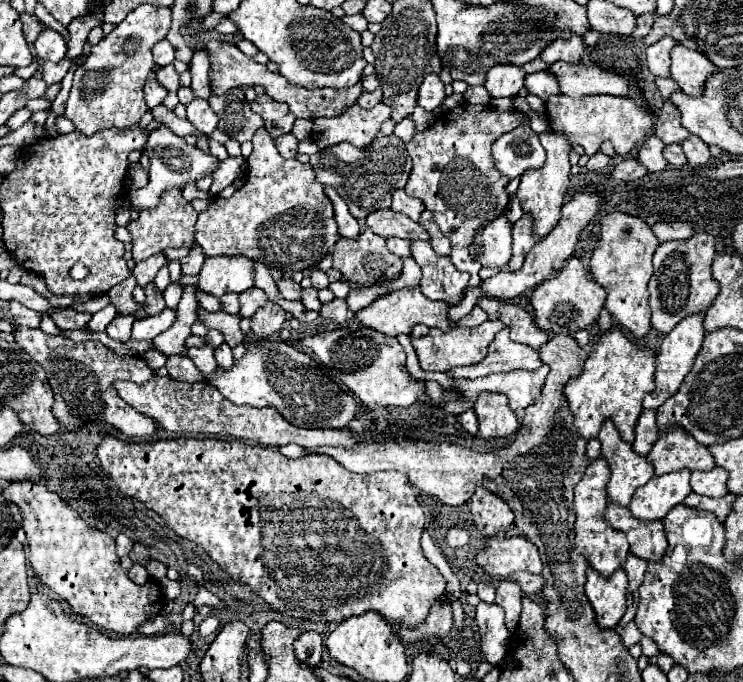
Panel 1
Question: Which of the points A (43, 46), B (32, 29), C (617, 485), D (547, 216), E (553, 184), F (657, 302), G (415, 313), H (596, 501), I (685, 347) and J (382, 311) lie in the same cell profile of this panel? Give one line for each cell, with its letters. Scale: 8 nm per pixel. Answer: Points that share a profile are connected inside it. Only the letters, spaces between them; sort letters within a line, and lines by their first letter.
A
B
C
D E
F
G J
H
I

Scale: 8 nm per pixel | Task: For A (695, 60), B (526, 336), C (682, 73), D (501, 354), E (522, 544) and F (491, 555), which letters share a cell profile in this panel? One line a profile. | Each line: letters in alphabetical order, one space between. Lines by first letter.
A C
B
D
E F

